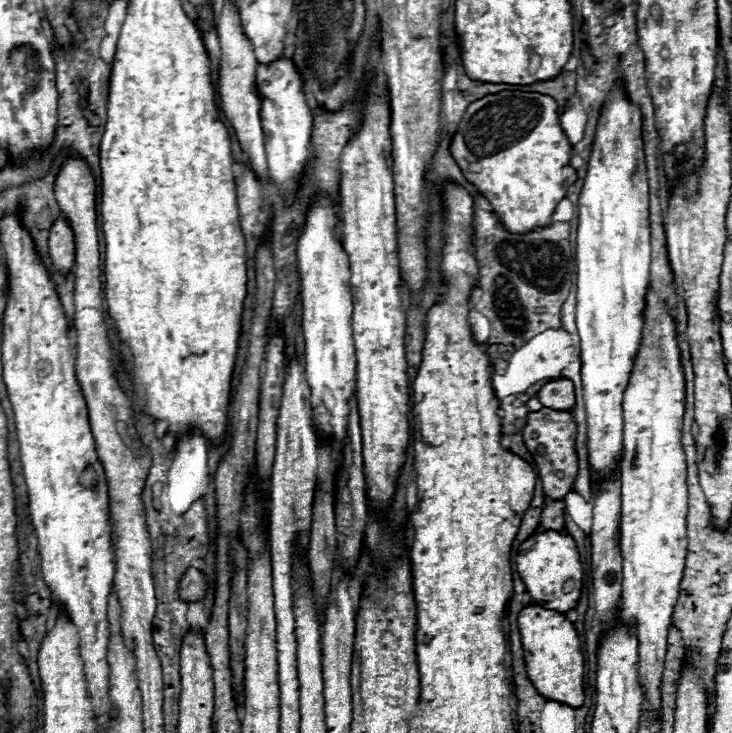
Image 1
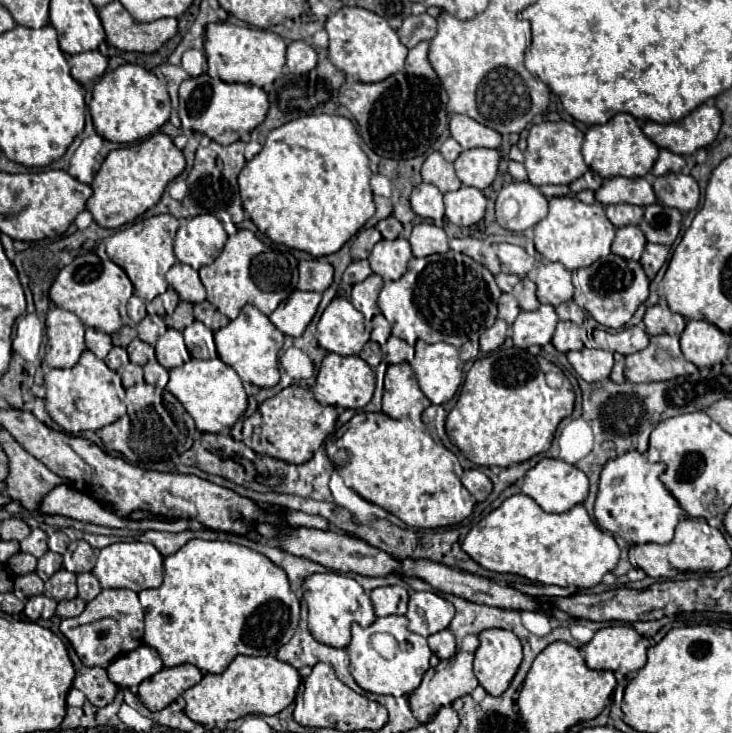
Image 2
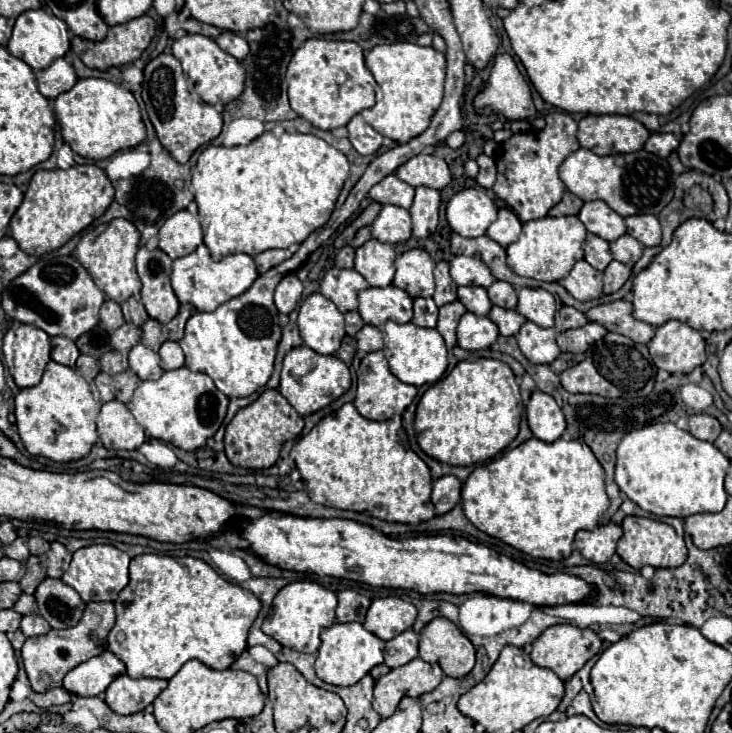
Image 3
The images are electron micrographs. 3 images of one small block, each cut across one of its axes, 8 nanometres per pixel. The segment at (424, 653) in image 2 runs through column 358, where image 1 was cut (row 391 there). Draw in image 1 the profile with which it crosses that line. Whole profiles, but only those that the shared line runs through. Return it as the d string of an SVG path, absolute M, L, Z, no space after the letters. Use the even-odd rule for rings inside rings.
M658 300L654 306L646 302L642 312L642 342L630 384L624 394L624 458L622 458L622 524L620 524L620 548L622 548L622 618L636 618L636 632L640 642L640 686L654 710L660 708L660 680L666 656L668 626L672 622L674 604L678 598L678 586L684 574L686 562L686 512L688 512L688 474L686 454L682 448L682 420L686 410L686 384L684 368L680 364L678 330L666 300Z

